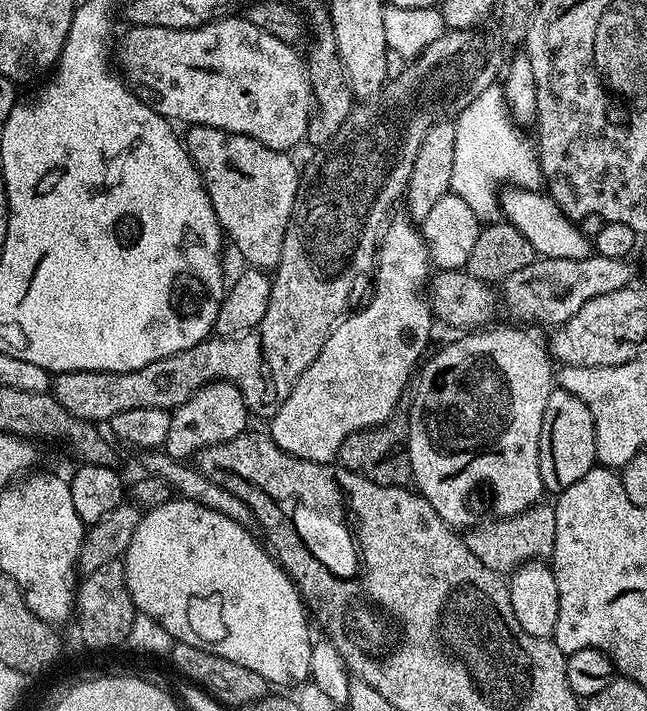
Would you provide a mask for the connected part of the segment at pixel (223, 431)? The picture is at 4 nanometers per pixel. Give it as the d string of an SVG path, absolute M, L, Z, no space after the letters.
M223 382L207 384L172 412L170 434L166 434L166 442L162 447L170 454L170 458L187 461L203 448L240 436L249 427L248 420L250 421L248 407L234 385Z

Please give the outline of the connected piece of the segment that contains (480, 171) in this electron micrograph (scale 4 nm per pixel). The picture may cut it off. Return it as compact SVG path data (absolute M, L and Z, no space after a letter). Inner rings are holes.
M493 86L482 90L482 94L478 94L478 98L474 98L474 102L470 102L470 106L466 106L466 110L462 110L460 115L455 117L454 123L456 125L456 137L454 138L452 192L458 198L462 198L462 202L470 205L470 210L474 210L474 214L478 214L480 221L492 222L497 219L498 189L501 186L531 190L541 187L542 177L537 151L529 139L527 142L523 134L520 133L523 131L513 120L512 113L508 111L508 102L504 98L503 87Z

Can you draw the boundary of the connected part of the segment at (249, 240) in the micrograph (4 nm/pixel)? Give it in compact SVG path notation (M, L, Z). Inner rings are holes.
M193 124L187 132L188 156L200 171L204 189L214 206L214 214L223 235L232 239L232 244L240 251L245 265L261 270L275 269L282 254L282 238L286 238L286 226L292 217L296 196L300 193L301 169L296 169L296 164L288 152L276 152L249 136L224 132L220 128L211 128L205 124Z

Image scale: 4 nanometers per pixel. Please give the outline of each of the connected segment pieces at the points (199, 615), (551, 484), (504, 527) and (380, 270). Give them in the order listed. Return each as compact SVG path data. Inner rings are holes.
M173 498L171 500L167 500L167 502L162 506L147 509L147 511L145 511L140 517L140 521L138 522L138 530L134 530L134 538L130 538L130 546L124 551L122 557L124 569L126 570L126 586L130 590L130 598L136 604L137 613L154 618L154 622L158 622L163 628L165 628L165 630L169 632L170 635L172 635L173 641L182 644L189 644L190 646L198 646L198 650L210 650L210 654L218 654L218 658L226 658L230 662L238 662L238 666L246 666L246 670L254 670L254 674L262 674L262 678L266 678L269 682L269 685L276 686L276 684L292 684L291 686L298 686L309 677L308 671L310 670L310 654L312 653L312 645L314 643L314 636L311 636L311 634L308 633L308 620L310 624L310 616L306 611L306 605L304 601L300 598L300 589L293 584L287 572L280 567L279 563L273 562L274 557L271 551L269 551L269 549L265 547L261 541L260 545L259 542L252 537L252 535L253 533L249 531L249 529L243 528L243 526L241 526L241 524L238 522L234 522L234 518L226 518L226 514L222 514L218 510L210 510L198 502L194 502L193 500L185 500L183 498Z
M559 386L553 387L550 398L546 402L546 410L542 414L538 462L545 489L552 494L562 493L570 486L574 486L578 478L583 478L598 464L594 418L590 410L586 402L582 402L582 398L574 398L574 394Z
M521 514L519 516L509 516L507 518L495 518L489 524L477 523L475 526L469 527L463 533L466 546L470 546L470 554L474 554L474 558L480 559L485 566L490 566L490 570L501 574L511 574L526 563L540 562L545 558L551 557L554 550L554 526L556 525L555 515L548 516L532 516L536 514Z
M407 218L393 219L380 238L374 287L366 303L340 321L330 338L326 338L326 346L322 346L318 358L306 366L286 402L282 402L282 406L270 418L272 440L286 450L286 454L319 464L335 461L340 455L342 442L346 442L349 434L360 432L363 428L377 428L401 407L400 395L408 379L409 384L413 379L421 363L420 355L427 350L428 339L432 336L434 317L426 295L429 284L430 261L419 227Z

